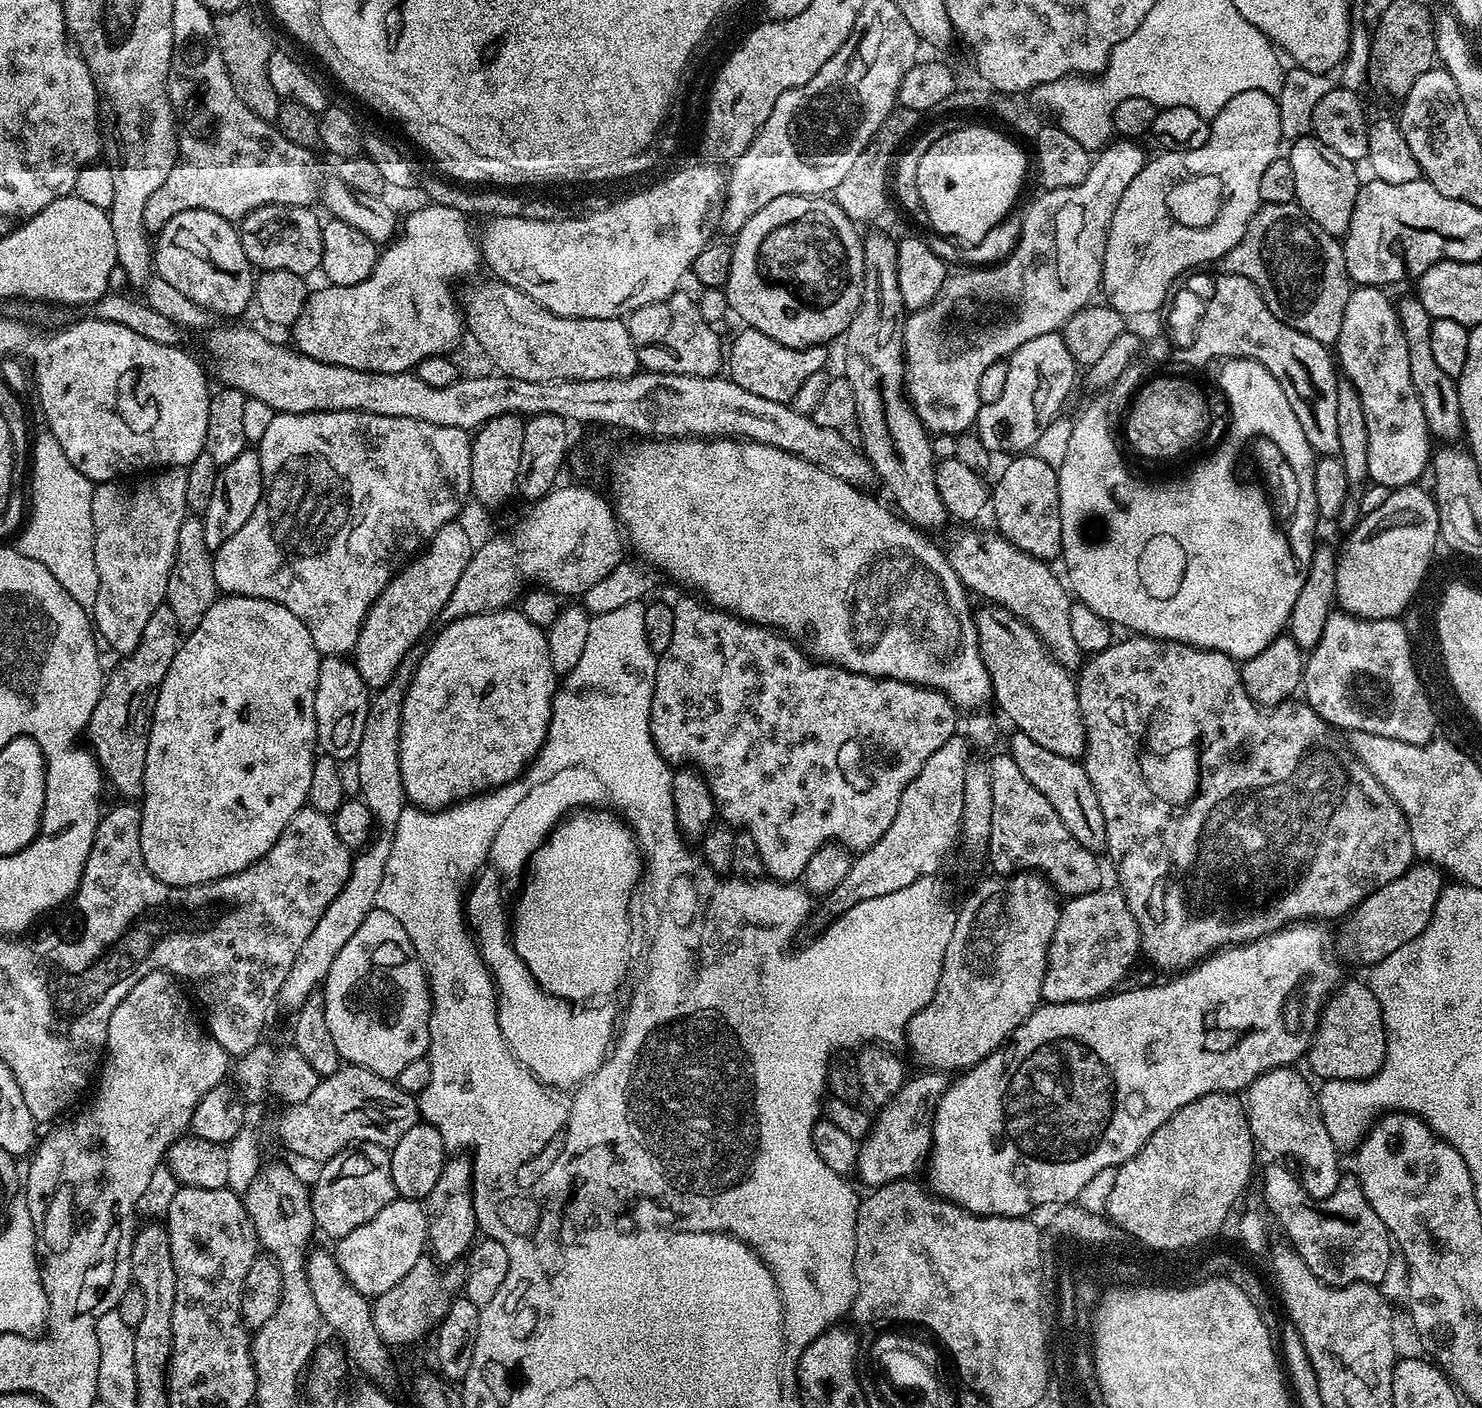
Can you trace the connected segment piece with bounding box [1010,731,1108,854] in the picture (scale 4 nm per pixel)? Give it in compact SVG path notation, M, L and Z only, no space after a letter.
M1013 731L1012 748L1010 755L1014 762L1018 762L1018 770L1030 778L1032 785L1058 810L1058 818L1066 822L1066 830L1074 834L1086 850L1097 854L1103 853L1108 846L1108 835L1106 834L1106 818L1102 818L1102 806L1098 806L1098 794L1086 774L1083 763L1079 759L1071 760L1062 758L1062 754L1053 754L1051 750L1046 750L1043 746L1038 746L1034 738L1029 738L1026 734Z

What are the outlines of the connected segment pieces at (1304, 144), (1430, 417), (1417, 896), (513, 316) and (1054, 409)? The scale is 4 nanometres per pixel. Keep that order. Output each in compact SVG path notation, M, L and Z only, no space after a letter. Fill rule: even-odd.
M1303 134L1291 141L1292 149L1287 149L1286 158L1290 162L1290 167L1294 169L1294 194L1295 203L1326 234L1340 238L1347 232L1350 226L1350 214L1354 210L1354 202L1360 193L1362 177L1356 173L1357 165L1350 158L1342 158L1342 154L1337 154L1326 146L1315 134Z
M1412 294L1396 304L1396 313L1402 326L1402 334L1406 334L1406 350L1410 350L1410 378L1422 402L1422 414L1426 414L1428 431L1437 441L1440 439L1440 442L1459 441L1456 439L1465 435L1460 395L1456 389L1457 381L1438 367L1438 361L1432 353L1430 326L1433 318L1419 298Z
M1422 862L1369 894L1349 915L1350 920L1342 934L1347 952L1358 957L1365 966L1371 966L1416 938L1432 920L1437 898L1444 887L1442 878L1441 869Z
M487 278L487 279L488 280L473 279L471 282L468 282L468 283L473 282L473 284L468 284L465 286L464 300L462 296L462 315L466 321L466 328L467 331L470 333L470 336L472 332L473 338L476 339L478 343L480 343L477 344L479 351L486 353L486 355L489 356L489 358L491 358L493 369L495 369L497 373L503 374L505 376L513 376L514 378L522 378L523 380L529 380L530 382L546 382L547 380L597 380L598 378L618 378L619 376L632 376L635 372L637 372L638 361L636 358L636 347L634 346L634 342L632 341L632 339L630 338L630 334L628 333L627 323L625 323L623 319L613 318L611 320L603 320L602 318L578 318L577 316L559 316L558 314L554 314L550 310L546 310L538 302L534 302L534 298L530 298L522 290L518 290L514 286L510 286L506 282L502 282L501 280L497 280L495 278Z
M1059 331L1047 332L1030 342L1022 342L1022 346L1015 348L1007 357L1007 364L1004 389L989 404L988 401L981 403L974 431L988 447L989 453L1024 454L1035 449L1038 442L1042 429L1040 412L1044 412L1044 420L1048 422L1061 415L1060 407L1072 392L1078 365Z

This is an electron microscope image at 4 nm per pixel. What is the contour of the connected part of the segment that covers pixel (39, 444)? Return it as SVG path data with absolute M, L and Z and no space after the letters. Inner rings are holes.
M41 430L37 436L35 433L30 448L30 515L19 533L18 551L26 558L34 558L34 562L42 562L42 566L58 578L58 586L62 586L78 606L89 610L96 605L98 598L93 487L93 481L88 480L82 470L74 470L52 432Z

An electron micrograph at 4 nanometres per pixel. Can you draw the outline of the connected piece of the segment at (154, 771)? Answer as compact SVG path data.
M221 595L212 603L210 610L202 614L202 622L198 622L196 629L181 639L180 649L174 654L174 662L170 662L170 670L158 690L152 733L146 746L146 774L140 808L140 845L142 858L156 880L175 888L189 888L246 870L270 851L290 818L294 818L294 814L298 814L298 810L308 804L310 770L318 755L314 694L318 686L321 659L319 650L314 646L314 638L310 638L310 630L306 630L306 626L302 626L302 622L298 622L298 618L294 618L294 614L286 610L286 606L278 606L278 602L262 598Z

